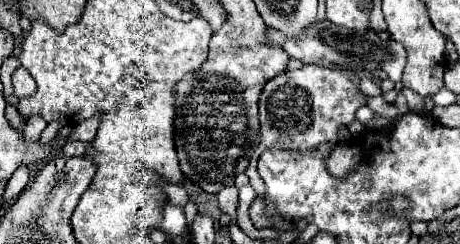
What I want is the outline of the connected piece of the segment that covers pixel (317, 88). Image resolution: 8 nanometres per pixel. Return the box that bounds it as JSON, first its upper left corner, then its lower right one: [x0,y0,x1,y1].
[245,65,365,197]

